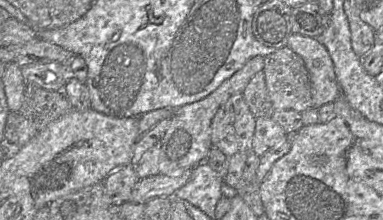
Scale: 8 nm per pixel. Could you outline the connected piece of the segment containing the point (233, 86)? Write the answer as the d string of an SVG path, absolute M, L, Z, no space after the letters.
M255 56L249 59L241 69L225 80L218 88L205 98L173 110L170 123L162 138L141 157L134 167L140 179L154 175L171 175L186 169L192 169L203 163L212 148L210 126L212 118L232 95L242 93L250 79L263 70L265 57Z

